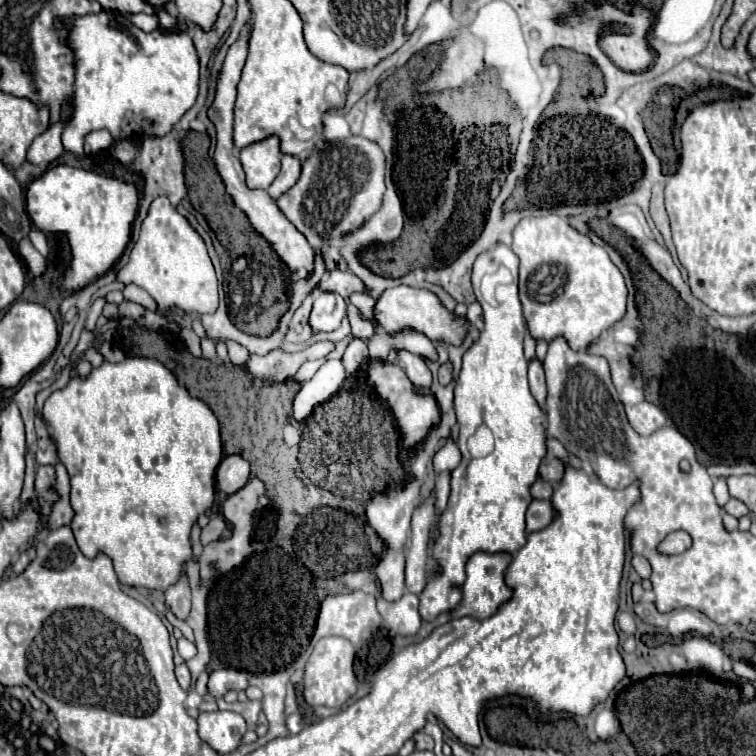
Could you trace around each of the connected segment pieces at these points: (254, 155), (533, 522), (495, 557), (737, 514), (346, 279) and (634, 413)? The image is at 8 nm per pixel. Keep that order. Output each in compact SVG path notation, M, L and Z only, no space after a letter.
M270 136L260 144L250 144L240 152L240 162L246 172L248 188L266 190L280 172L280 142Z
M532 500L526 510L526 532L536 532L548 526L552 520L552 504L550 500Z
M476 552L468 562L466 562L466 582L462 586L462 600L456 606L456 610L450 610L450 618L462 618L462 616L472 616L472 618L488 618L512 592L508 592L508 586L504 584L504 568L510 564L510 554L486 554L486 552Z
M730 498L730 500L728 500L728 504L724 506L724 510L726 510L728 514L732 514L734 518L742 518L742 516L750 514L748 506L746 506L746 504L740 504L740 500L734 500L734 498Z
M332 270L316 284L316 288L322 292L336 292L342 298L348 298L352 292L366 292L364 284L346 270Z
M640 402L640 404L634 404L634 406L626 406L626 416L628 416L630 426L640 436L650 436L652 432L656 432L666 422L666 414L650 402Z

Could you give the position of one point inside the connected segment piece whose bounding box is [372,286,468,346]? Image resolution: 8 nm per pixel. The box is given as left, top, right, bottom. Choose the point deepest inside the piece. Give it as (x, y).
(399, 307)

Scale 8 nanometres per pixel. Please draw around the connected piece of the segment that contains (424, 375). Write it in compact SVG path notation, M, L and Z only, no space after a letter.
M398 352L398 364L406 370L410 382L418 388L430 388L432 374L420 356L412 356L410 352Z

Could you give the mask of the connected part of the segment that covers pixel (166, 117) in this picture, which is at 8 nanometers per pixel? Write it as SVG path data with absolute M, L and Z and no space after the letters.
M96 12L74 16L70 20L70 30L66 32L66 44L74 52L76 66L76 92L74 92L74 118L62 132L62 144L66 151L83 154L84 136L92 130L106 128L114 138L146 138L152 134L170 132L170 128L182 118L182 114L192 108L198 96L198 60L192 38L184 30L144 32L134 26L124 14Z

